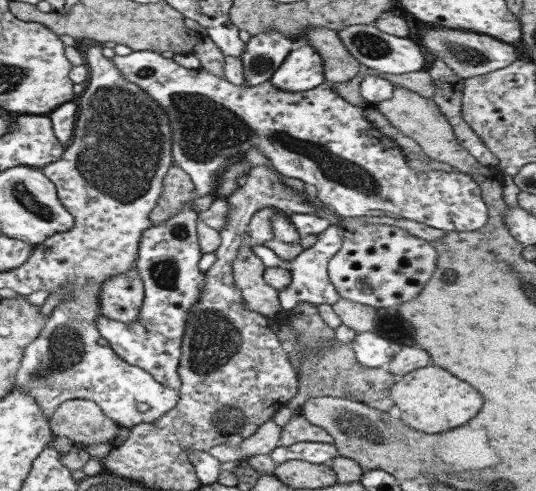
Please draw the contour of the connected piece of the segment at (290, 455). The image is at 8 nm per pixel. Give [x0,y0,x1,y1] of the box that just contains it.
[270,442,339,465]

